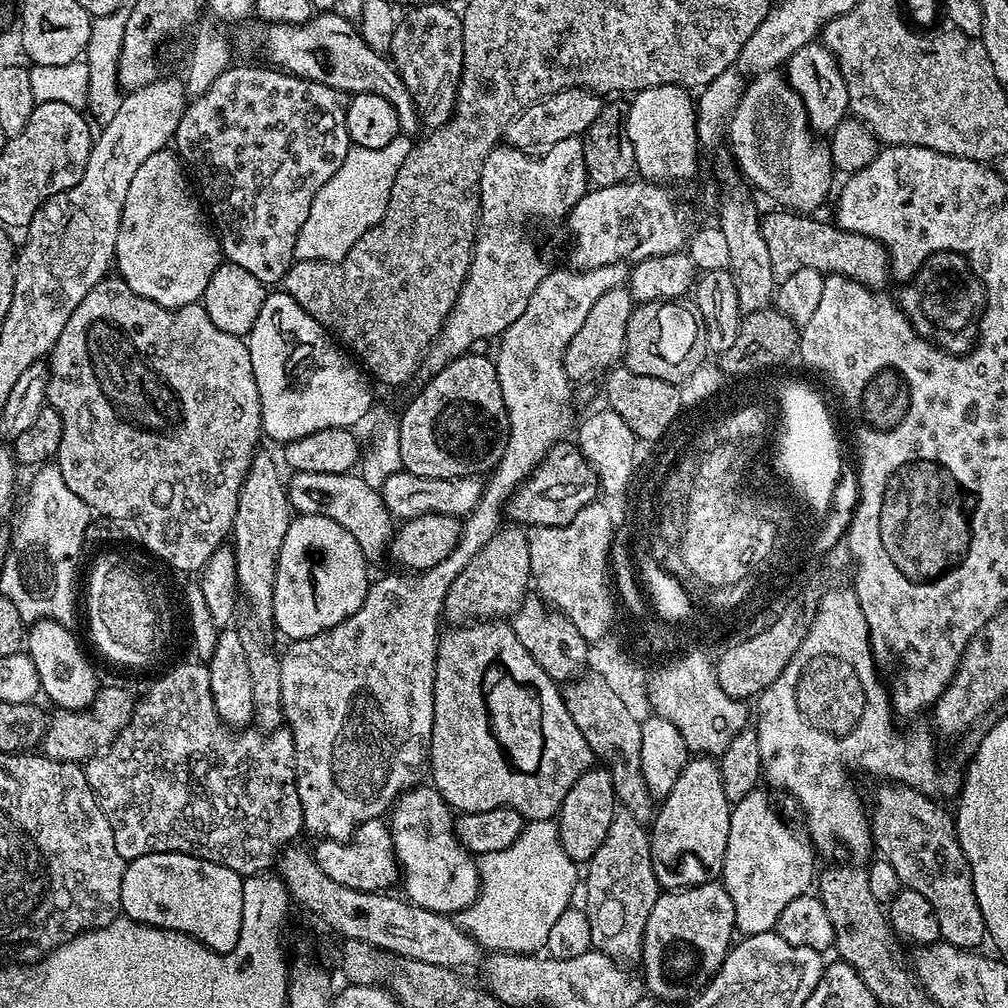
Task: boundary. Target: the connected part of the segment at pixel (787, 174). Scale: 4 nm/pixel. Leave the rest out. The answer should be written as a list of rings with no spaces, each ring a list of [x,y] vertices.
[[[776,70],[753,75],[747,81],[726,133],[727,143],[732,143],[732,158],[745,181],[757,193],[765,192],[777,200],[781,209],[801,214],[815,213],[832,188],[831,150],[825,141],[815,138],[820,139],[814,135],[802,98]]]

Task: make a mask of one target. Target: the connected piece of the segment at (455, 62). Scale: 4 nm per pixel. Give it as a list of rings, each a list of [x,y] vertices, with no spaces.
[[[420,4],[403,13],[398,30],[394,32],[394,42],[390,59],[396,66],[396,73],[402,78],[406,90],[410,90],[410,98],[414,98],[414,106],[418,110],[418,118],[425,129],[441,128],[447,124],[456,110],[456,95],[460,89],[464,51],[462,50],[461,13],[444,4]]]

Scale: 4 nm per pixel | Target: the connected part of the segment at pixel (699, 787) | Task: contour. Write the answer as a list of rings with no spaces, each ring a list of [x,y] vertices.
[[[706,756],[689,759],[682,774],[678,774],[678,782],[674,782],[674,790],[670,790],[670,794],[659,801],[658,811],[650,825],[652,865],[661,889],[675,890],[693,888],[699,884],[711,884],[721,875],[727,838],[730,835],[732,807],[733,805],[726,798],[726,790],[722,790],[719,763]]]

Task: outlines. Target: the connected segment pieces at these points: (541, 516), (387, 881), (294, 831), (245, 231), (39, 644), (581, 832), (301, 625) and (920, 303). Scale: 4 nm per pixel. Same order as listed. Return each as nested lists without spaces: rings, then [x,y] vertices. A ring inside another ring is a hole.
[[[561,442],[541,458],[538,467],[512,493],[506,505],[506,516],[520,526],[566,526],[566,522],[570,522],[582,506],[597,499],[596,492],[600,491],[600,479],[590,462],[580,453],[579,447],[572,442]]]
[[[383,819],[367,820],[356,828],[356,833],[346,841],[321,839],[314,855],[318,866],[334,882],[350,886],[363,892],[382,892],[391,889],[391,884],[398,880],[396,851],[392,841],[392,829]]]
[[[191,663],[180,664],[177,668],[170,669],[161,680],[156,680],[149,686],[148,693],[141,700],[139,697],[127,726],[120,731],[116,741],[87,761],[83,765],[84,773],[94,790],[102,814],[106,814],[106,822],[110,822],[110,830],[114,830],[114,846],[118,846],[118,854],[122,854],[125,862],[155,852],[181,852],[197,856],[206,862],[214,862],[218,866],[226,866],[242,878],[253,876],[255,872],[267,872],[277,863],[280,853],[295,841],[292,839],[304,832],[302,798],[298,798],[298,782],[296,781],[294,738],[284,726],[275,728],[271,734],[261,732],[252,726],[243,730],[229,728],[222,722],[222,718],[218,718],[218,710],[214,710],[207,663]]]
[[[244,64],[241,68],[236,67],[229,66],[222,74],[218,74],[218,78],[214,78],[214,83],[210,85],[210,90],[206,90],[200,96],[195,97],[187,105],[181,121],[178,122],[174,148],[180,160],[190,169],[199,191],[202,193],[203,203],[218,229],[223,259],[234,266],[242,266],[242,270],[254,274],[254,278],[258,278],[258,282],[262,282],[265,286],[276,286],[283,281],[286,270],[290,270],[293,260],[297,259],[298,233],[302,230],[302,226],[310,214],[314,194],[318,194],[318,190],[322,190],[322,186],[326,186],[326,182],[330,182],[330,178],[334,178],[338,166],[342,166],[342,162],[346,162],[346,154],[350,147],[348,131],[346,130],[346,114],[348,113],[350,96],[347,92],[339,92],[322,82],[294,76],[291,72],[285,72],[275,66],[251,68],[250,65]]]
[[[56,620],[37,622],[27,629],[26,654],[38,670],[41,693],[56,703],[57,709],[65,712],[78,712],[96,701],[96,694],[102,687],[102,681],[96,677],[96,668],[88,661],[86,653],[80,649],[73,629]]]
[[[593,766],[570,786],[566,798],[562,802],[558,813],[558,827],[562,850],[570,859],[577,862],[587,862],[602,846],[606,834],[610,830],[610,822],[618,814],[618,801],[614,794],[614,782],[610,778],[608,769],[603,766]]]
[[[297,515],[290,522],[290,530],[286,530],[286,538],[282,542],[282,550],[278,556],[276,581],[274,582],[274,602],[272,603],[271,623],[282,635],[288,636],[289,641],[310,638],[314,634],[322,634],[328,628],[338,626],[362,602],[368,593],[370,562],[362,554],[362,546],[354,542],[354,534],[329,516]]]
[[[959,252],[932,256],[924,261],[914,279],[905,284],[908,285],[898,295],[898,303],[917,334],[952,356],[963,356],[976,347],[978,321],[986,307],[986,285],[976,277],[965,257]]]

